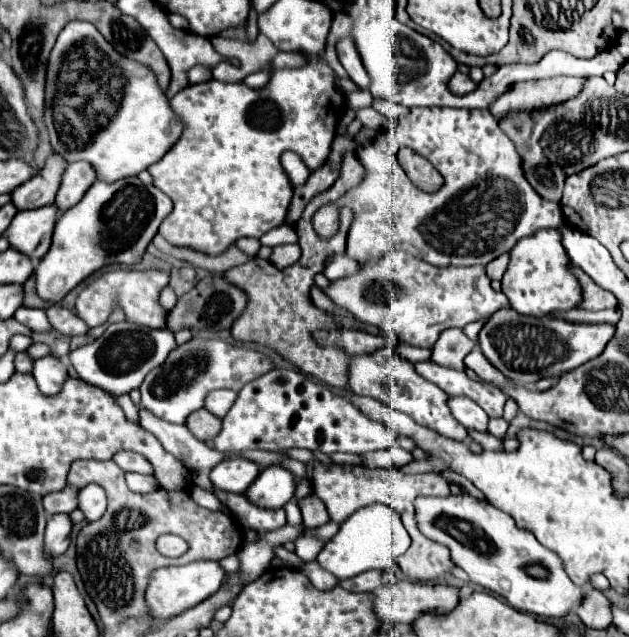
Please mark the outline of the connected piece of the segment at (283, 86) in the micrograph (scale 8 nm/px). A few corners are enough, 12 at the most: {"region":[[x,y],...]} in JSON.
{"region":[[333,69],[179,91],[179,143],[149,167],[159,233],[219,255],[285,221],[295,151],[325,163]]}

